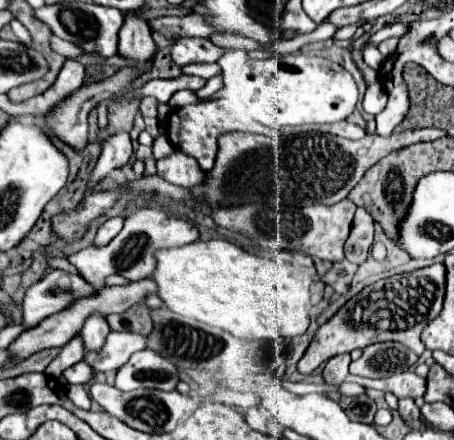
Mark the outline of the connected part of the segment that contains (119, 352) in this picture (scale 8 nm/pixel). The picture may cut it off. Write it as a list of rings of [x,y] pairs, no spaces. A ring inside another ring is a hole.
[[[111,332],[107,336],[107,344],[103,346],[103,350],[99,350],[97,354],[87,354],[85,360],[89,360],[91,366],[117,370],[121,364],[125,364],[129,360],[131,354],[145,350],[145,346],[147,346],[147,336],[143,336],[143,334]],[[101,358],[107,358],[107,362],[103,362]]]

